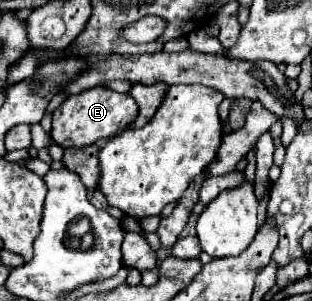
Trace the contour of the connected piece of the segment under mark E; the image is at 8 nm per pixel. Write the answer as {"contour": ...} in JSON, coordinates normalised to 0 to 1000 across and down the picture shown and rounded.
{"contour":[[[288,292],[218,319],[167,379],[167,458],[199,492],[276,492],[314,465],[340,465],[417,419],[442,385],[442,346],[417,312],[378,312],[353,292]]]}

